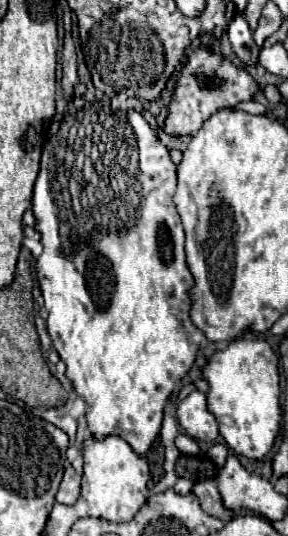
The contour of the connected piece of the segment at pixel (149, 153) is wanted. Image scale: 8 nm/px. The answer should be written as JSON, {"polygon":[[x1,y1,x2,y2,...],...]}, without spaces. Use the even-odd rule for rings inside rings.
{"polygon":[[96,100,92,102,92,106,86,106,80,110,68,108,64,116,60,114,54,116,48,130,48,144,42,150,40,174,34,184,34,198,32,198,36,230,42,234,42,244,44,244,44,250,36,260,36,272,38,272,38,282,44,296,44,308,48,312,46,326,48,326,52,344,56,352,60,354,60,360,64,360,66,364,66,376,70,378,74,390,88,404,86,420,88,420,90,432,96,438,120,436,132,446,132,450,138,456,146,456,152,442,156,440,162,426,164,404,168,402,176,382,180,382,192,368,200,342,206,340,204,332,198,330,190,320,190,308,192,308,190,288,194,286,194,278,184,258,184,230,180,224,180,216,172,204,174,192,176,192,176,164,170,160,168,148,156,138,156,134,152,132,148,122,142,118,142,114,134,110,114,112,110,110,110,106,104,106]]}

